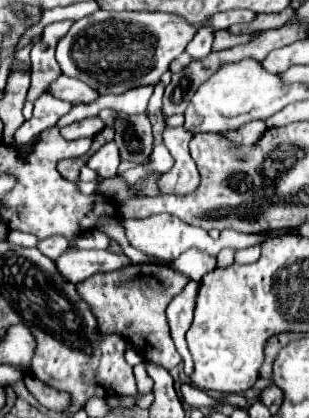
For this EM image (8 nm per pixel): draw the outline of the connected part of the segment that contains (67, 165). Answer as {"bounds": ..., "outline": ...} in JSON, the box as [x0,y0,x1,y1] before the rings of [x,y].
{"bounds":[60,156,86,182],"outline":[[[80,156],[80,158],[74,158],[74,160],[62,160],[60,162],[60,174],[70,180],[70,182],[76,182],[78,180],[78,174],[80,174],[80,168],[86,164],[86,156]]]}

